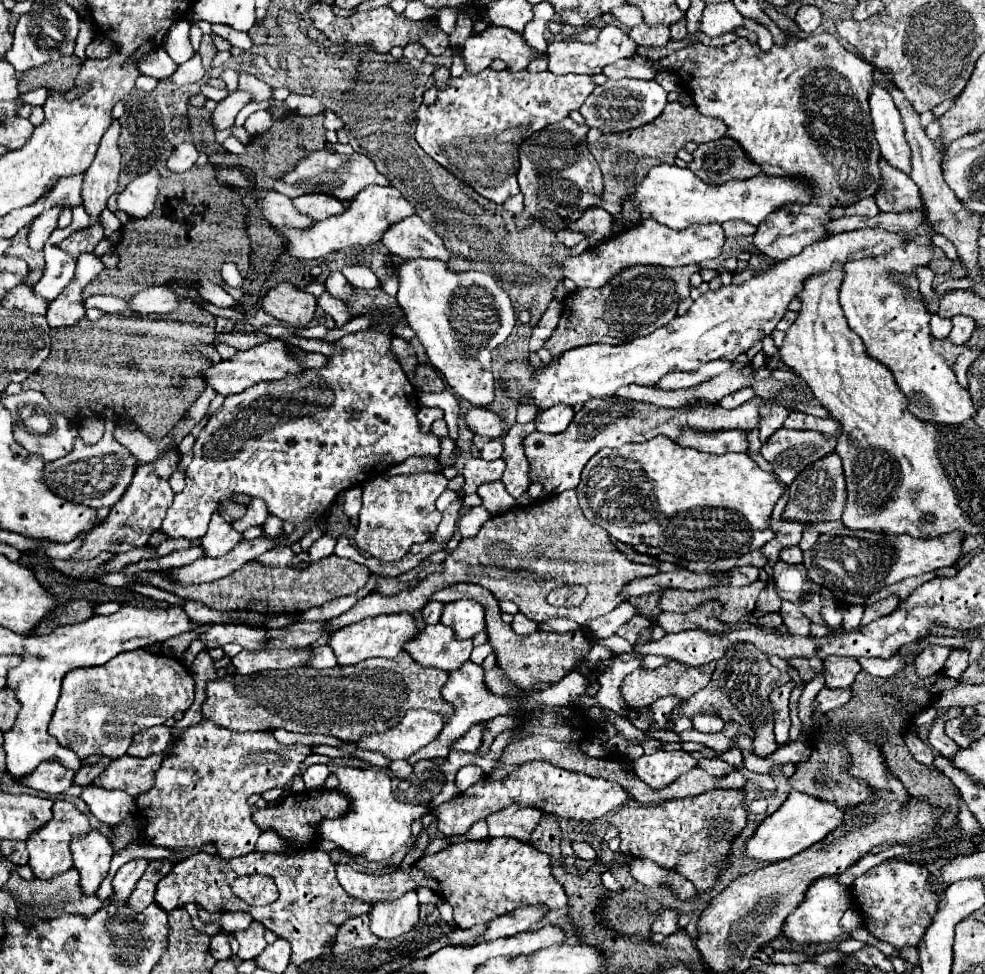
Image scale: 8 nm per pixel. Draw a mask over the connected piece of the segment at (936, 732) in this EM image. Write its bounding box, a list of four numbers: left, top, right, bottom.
[928,706,962,758]

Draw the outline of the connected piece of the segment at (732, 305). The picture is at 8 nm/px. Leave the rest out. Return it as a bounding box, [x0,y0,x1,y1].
[500,220,936,408]

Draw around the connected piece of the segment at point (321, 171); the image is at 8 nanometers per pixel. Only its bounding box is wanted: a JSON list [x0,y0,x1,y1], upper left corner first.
[274,150,390,200]

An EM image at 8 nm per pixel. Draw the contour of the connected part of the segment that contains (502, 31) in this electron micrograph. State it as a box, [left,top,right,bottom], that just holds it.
[464,24,546,72]

